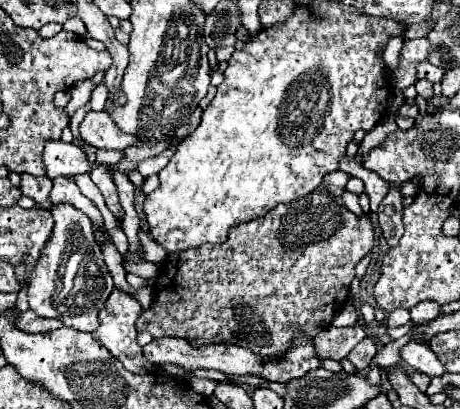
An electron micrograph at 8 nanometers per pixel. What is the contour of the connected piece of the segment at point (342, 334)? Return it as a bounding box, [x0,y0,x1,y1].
[314,320,366,360]

